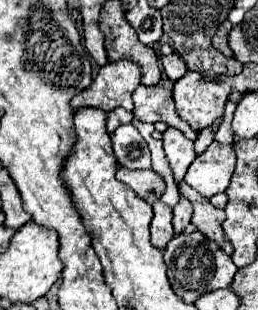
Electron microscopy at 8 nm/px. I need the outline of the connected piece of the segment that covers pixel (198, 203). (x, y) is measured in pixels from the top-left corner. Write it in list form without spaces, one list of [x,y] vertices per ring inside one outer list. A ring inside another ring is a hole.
[[[179,181],[177,187],[179,187],[179,193],[193,203],[191,223],[193,223],[199,231],[203,231],[209,239],[213,239],[215,243],[219,243],[219,247],[221,247],[227,255],[231,255],[231,253],[233,253],[231,243],[229,243],[229,239],[225,237],[223,227],[221,227],[223,221],[225,221],[225,211],[213,207],[209,199],[205,199],[205,197],[199,195],[197,191],[193,191],[185,181]]]

